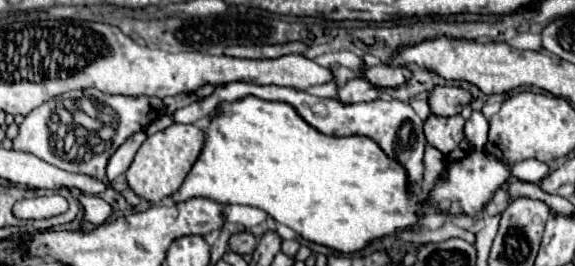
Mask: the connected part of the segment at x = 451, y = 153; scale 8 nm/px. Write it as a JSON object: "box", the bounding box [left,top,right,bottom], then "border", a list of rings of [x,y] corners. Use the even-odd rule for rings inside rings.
{"box":[425,114,471,160],"border":[[[431,114],[425,120],[425,138],[431,146],[441,150],[449,160],[461,160],[469,156],[471,148],[463,136],[463,116],[435,116]]]}

